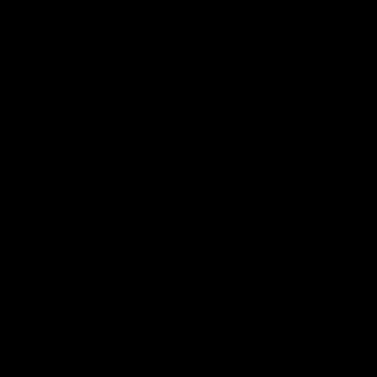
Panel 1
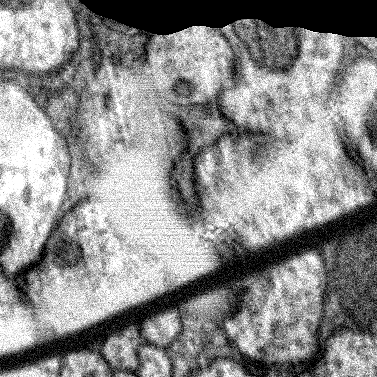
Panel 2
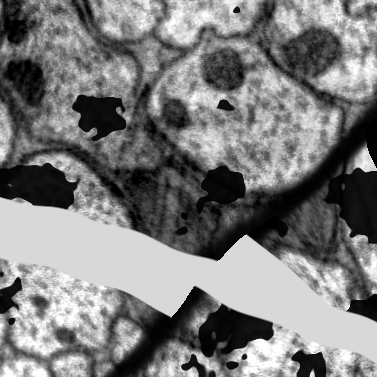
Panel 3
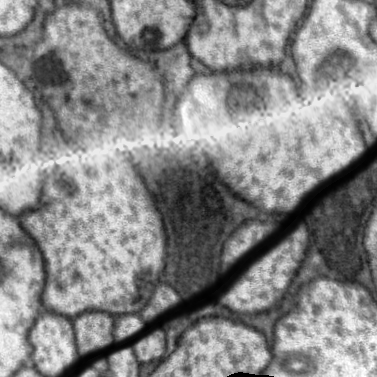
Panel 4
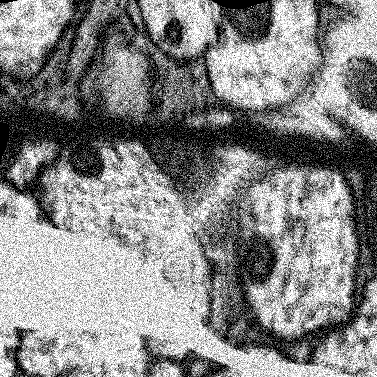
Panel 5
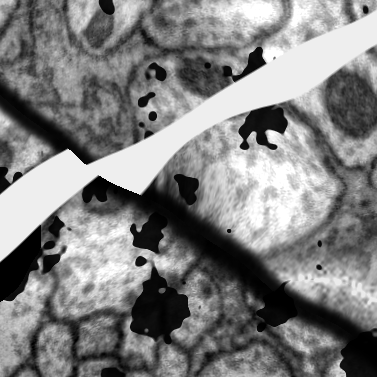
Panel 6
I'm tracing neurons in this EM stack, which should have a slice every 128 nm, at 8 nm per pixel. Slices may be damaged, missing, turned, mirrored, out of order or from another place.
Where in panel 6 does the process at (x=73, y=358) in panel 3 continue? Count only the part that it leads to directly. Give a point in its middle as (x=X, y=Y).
(x=96, y=333)

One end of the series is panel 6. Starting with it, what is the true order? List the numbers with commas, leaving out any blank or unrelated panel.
6, 5, 2, 4, 3

